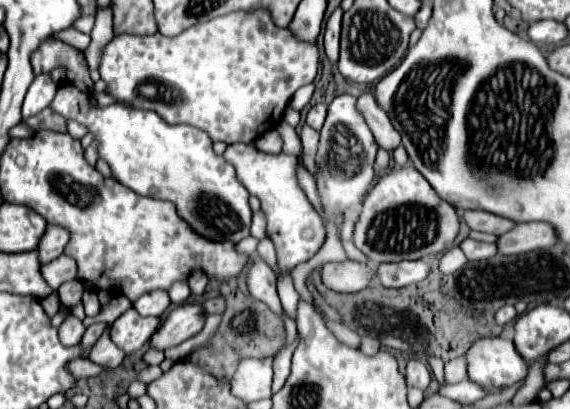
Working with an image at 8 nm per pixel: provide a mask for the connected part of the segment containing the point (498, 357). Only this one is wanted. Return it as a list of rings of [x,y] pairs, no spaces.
[[[480,338],[468,350],[468,376],[484,388],[504,388],[522,382],[528,364],[506,338]]]

